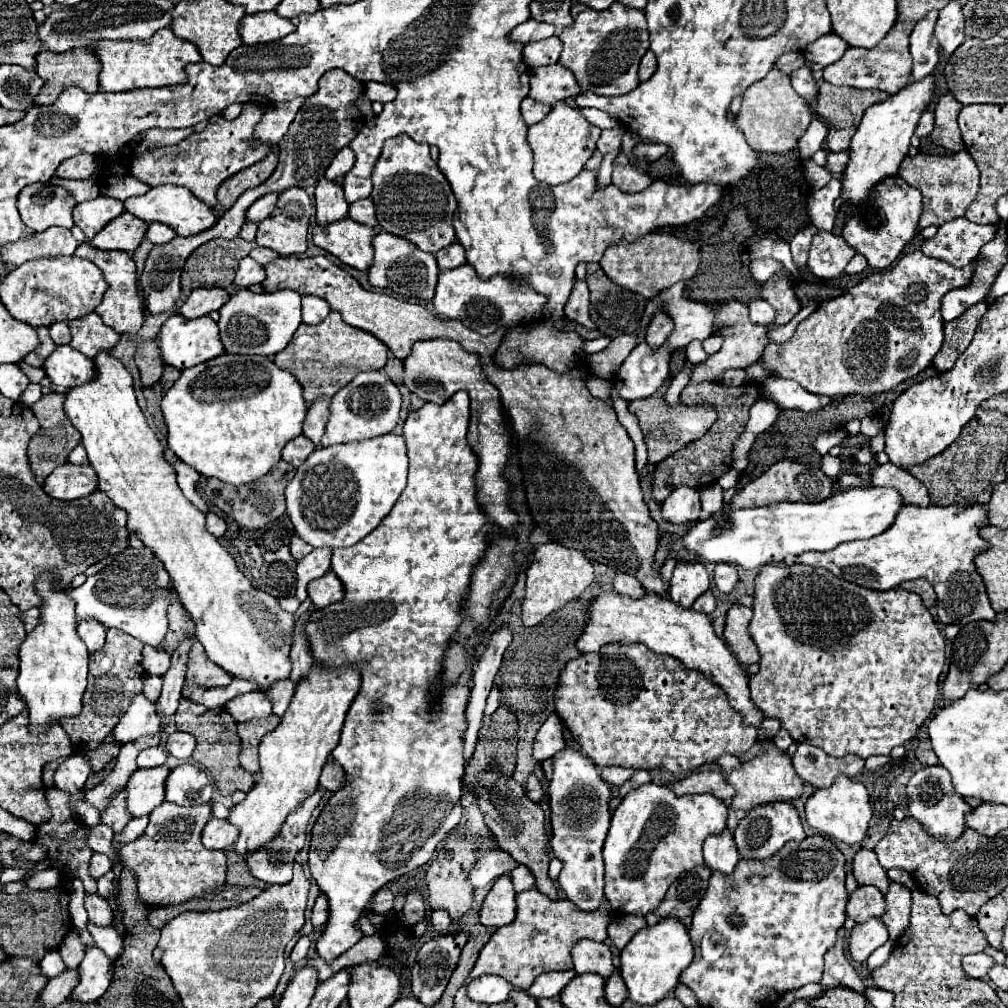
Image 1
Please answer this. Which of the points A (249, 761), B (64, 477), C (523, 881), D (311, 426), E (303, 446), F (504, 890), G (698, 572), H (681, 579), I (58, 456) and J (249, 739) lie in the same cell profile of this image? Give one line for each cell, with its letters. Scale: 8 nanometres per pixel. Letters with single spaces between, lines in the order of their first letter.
A J
B
C
D
E
F
G H
I

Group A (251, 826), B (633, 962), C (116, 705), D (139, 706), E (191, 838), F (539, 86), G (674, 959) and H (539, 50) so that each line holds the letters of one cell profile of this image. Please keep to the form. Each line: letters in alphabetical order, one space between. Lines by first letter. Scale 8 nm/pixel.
A
B G
C
D
E
F
H

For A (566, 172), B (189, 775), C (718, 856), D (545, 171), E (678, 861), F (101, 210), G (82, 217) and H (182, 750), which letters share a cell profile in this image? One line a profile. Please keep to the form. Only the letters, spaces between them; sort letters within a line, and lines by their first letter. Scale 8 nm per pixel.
A D
B
C
E
F G
H

